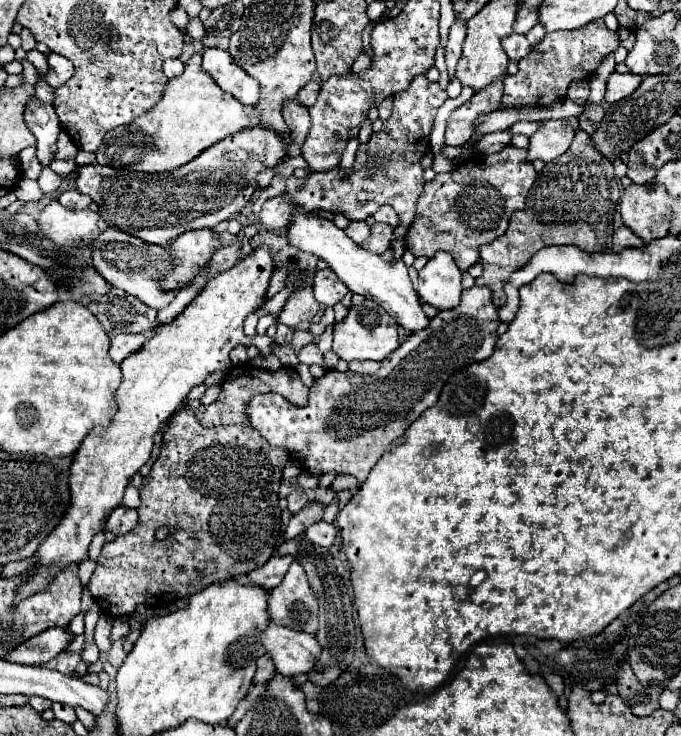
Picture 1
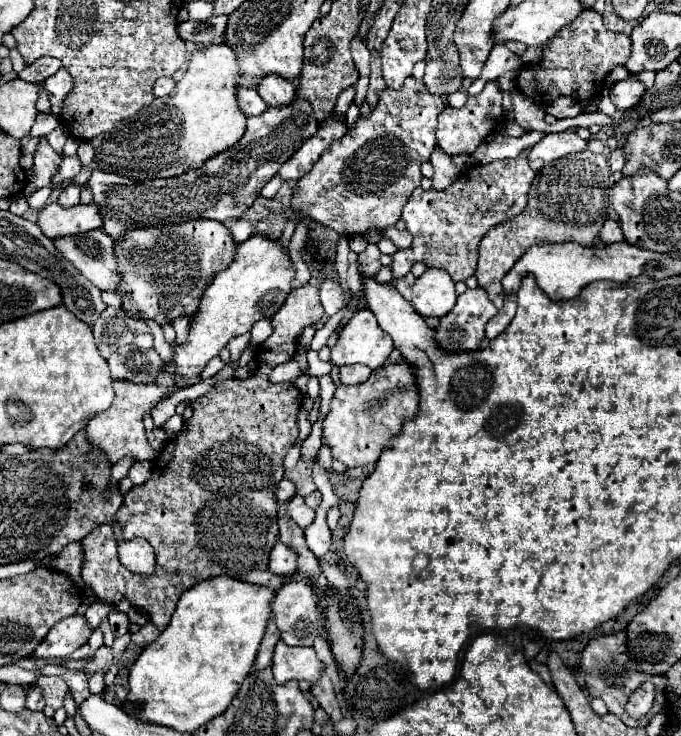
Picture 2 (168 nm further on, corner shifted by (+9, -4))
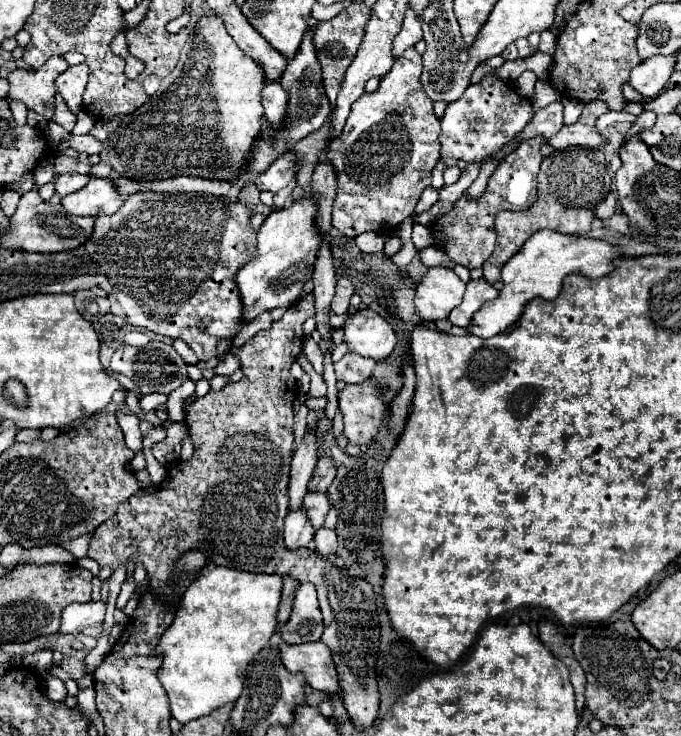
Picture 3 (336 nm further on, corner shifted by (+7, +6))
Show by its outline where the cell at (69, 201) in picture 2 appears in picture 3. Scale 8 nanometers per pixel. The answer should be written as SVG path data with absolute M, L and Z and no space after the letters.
M61 174L55 178L55 190L59 196L67 196L75 190L81 190L87 184L89 174Z

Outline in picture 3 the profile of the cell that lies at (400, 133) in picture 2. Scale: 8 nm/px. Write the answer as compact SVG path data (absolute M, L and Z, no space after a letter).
M409 48L401 58L395 60L391 72L379 80L375 92L365 92L353 106L345 122L341 136L333 138L325 150L325 162L335 166L337 174L337 196L333 202L333 228L345 236L359 236L363 232L387 234L395 230L405 218L415 212L419 196L431 184L431 170L439 160L439 118L433 112L433 102L423 94L421 86L423 60Z

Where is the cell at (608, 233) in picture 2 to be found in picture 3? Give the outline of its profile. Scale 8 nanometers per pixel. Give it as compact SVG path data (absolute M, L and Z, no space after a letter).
M611 192L597 208L595 208L595 216L601 218L601 220L607 220L615 214L617 210L617 192Z

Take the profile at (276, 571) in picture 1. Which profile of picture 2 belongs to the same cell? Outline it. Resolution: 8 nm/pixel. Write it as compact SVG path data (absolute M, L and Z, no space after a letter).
M277 542L275 548L271 550L269 570L273 574L293 574L297 570L297 550Z

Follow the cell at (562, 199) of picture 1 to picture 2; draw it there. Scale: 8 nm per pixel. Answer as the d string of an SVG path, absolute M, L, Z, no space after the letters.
M585 150L545 164L531 184L527 208L513 220L493 226L481 240L475 278L479 280L479 286L489 294L489 300L497 308L503 306L501 280L529 246L539 242L577 242L591 246L597 240L599 226L607 218L611 186L613 172L609 170L603 154Z

